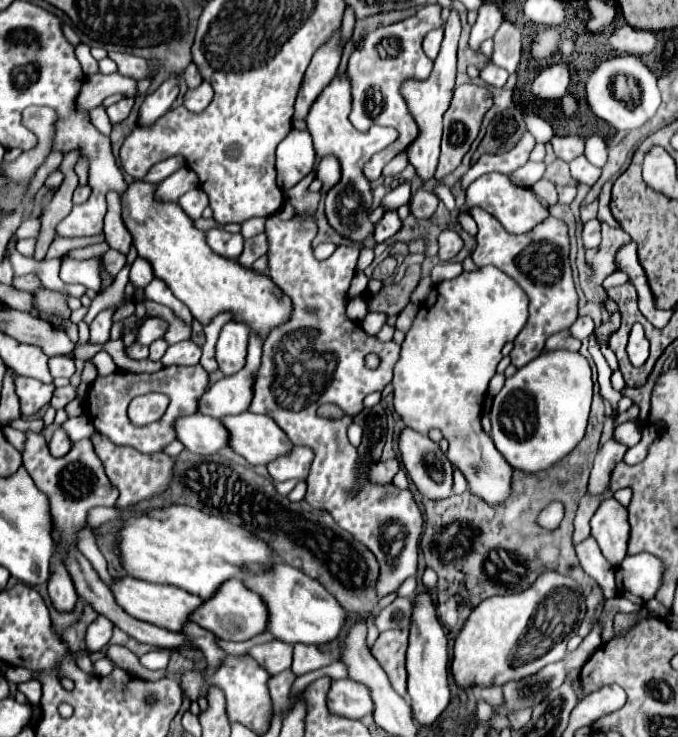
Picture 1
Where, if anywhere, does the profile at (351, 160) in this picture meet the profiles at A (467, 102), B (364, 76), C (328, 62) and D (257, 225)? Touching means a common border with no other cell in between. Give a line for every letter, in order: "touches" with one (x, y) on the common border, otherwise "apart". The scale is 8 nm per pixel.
A: apart
B: touches (382, 149)
C: touches (319, 95)
D: apart

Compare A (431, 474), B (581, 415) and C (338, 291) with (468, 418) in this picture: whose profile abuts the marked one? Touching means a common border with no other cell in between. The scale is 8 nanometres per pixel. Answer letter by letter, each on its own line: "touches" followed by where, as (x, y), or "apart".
A: touches (415, 430)
B: touches (500, 453)
C: touches (395, 364)

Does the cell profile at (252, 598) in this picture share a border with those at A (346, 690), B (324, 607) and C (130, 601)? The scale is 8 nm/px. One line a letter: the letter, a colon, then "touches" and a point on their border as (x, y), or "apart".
A: apart
B: touches (261, 599)
C: touches (194, 611)

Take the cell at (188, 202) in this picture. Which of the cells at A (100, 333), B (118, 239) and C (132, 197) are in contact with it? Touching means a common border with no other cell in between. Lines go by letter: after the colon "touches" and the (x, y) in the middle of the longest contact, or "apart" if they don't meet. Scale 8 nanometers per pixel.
A: apart
B: apart
C: touches (185, 212)

